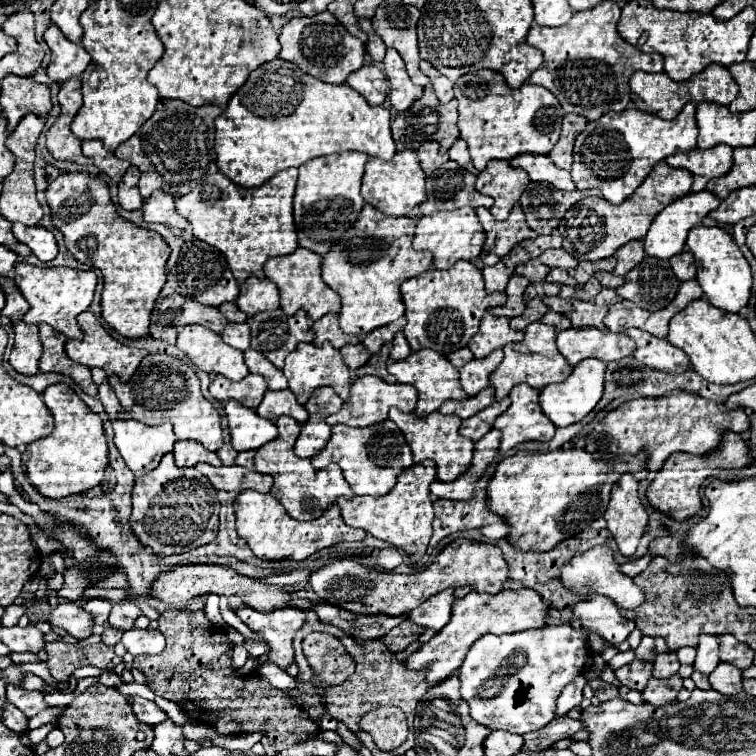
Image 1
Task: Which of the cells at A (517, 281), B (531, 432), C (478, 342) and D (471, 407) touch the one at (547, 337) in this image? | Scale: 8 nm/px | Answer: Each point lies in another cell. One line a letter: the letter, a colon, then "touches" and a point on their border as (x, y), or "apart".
A: apart
B: touches (526, 383)
C: touches (514, 341)
D: touches (493, 390)

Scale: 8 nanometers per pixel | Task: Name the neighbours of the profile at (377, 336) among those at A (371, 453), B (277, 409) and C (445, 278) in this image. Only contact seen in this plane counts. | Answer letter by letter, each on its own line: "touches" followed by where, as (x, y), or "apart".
A: apart
B: apart
C: touches (405, 323)

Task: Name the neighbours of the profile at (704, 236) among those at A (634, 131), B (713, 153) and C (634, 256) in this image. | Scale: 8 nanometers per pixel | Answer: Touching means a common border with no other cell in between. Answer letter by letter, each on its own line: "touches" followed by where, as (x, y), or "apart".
A: apart
B: apart
C: apart

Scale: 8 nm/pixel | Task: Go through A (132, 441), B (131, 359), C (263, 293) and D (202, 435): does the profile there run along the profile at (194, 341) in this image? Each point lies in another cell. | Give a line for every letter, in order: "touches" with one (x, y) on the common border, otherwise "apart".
A: apart
B: apart
C: apart
D: touches (191, 363)

